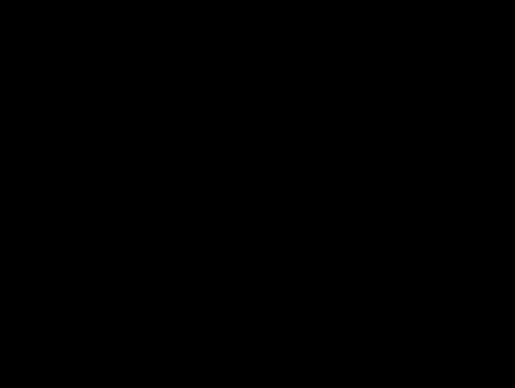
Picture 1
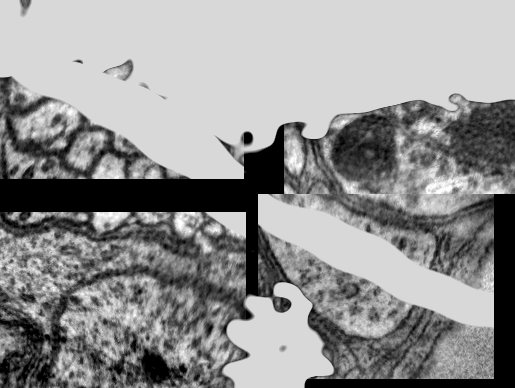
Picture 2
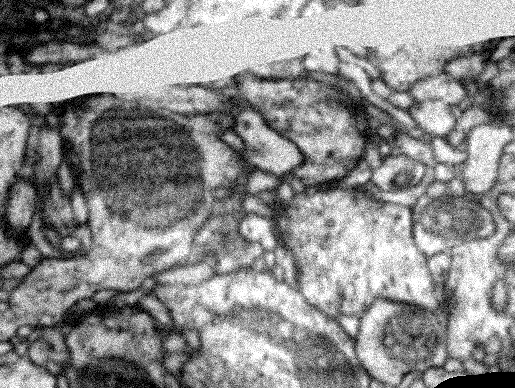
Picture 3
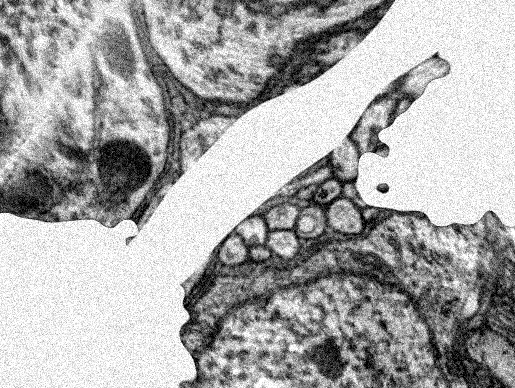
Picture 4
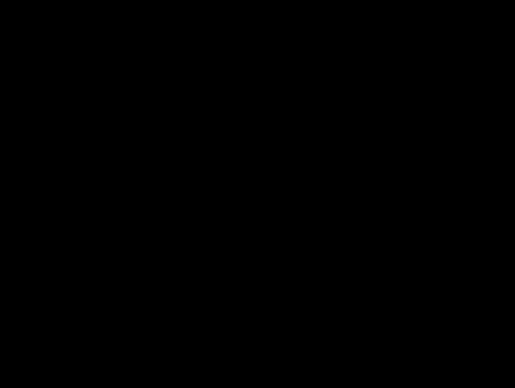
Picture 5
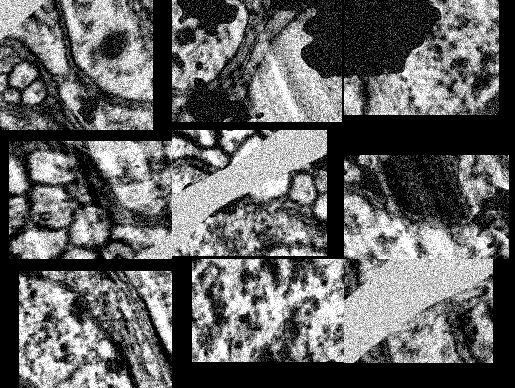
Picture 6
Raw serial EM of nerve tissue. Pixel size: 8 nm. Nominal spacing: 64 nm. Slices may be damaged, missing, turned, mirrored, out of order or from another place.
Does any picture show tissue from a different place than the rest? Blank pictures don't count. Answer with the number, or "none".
3

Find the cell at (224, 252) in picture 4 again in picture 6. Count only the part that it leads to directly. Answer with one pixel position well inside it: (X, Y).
(34, 95)

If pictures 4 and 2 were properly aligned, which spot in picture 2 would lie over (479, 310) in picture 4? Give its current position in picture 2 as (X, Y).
(5, 306)

